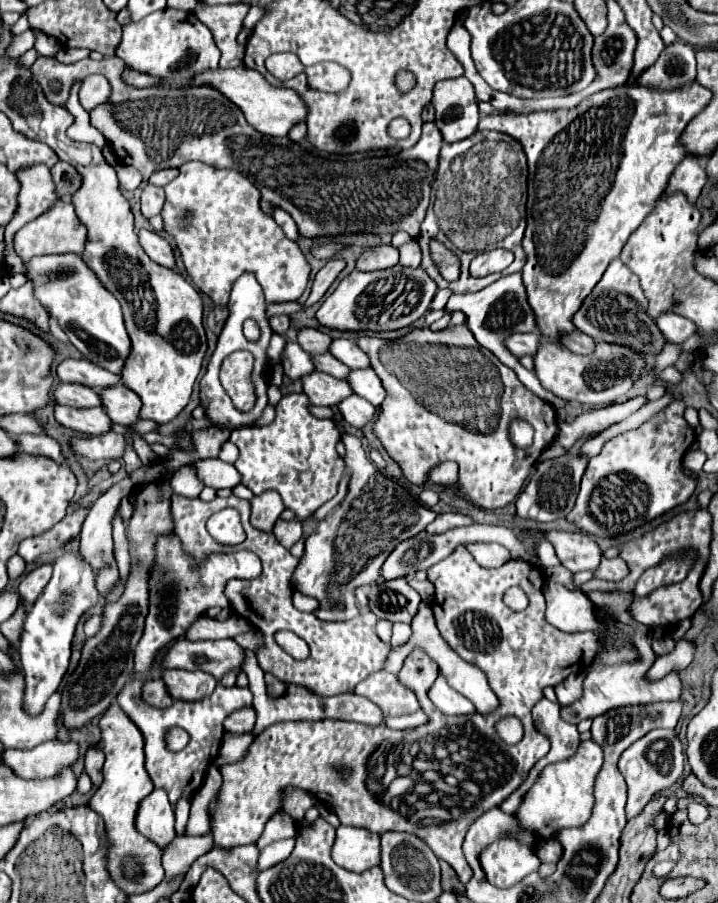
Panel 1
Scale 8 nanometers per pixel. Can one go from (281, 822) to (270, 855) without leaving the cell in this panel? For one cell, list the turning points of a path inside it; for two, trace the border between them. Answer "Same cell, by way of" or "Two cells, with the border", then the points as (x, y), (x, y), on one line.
Two cells, with the border (259, 850), (264, 849), (264, 847), (267, 847), (268, 845), (275, 843), (276, 841), (291, 839), (292, 837), (295, 837)

